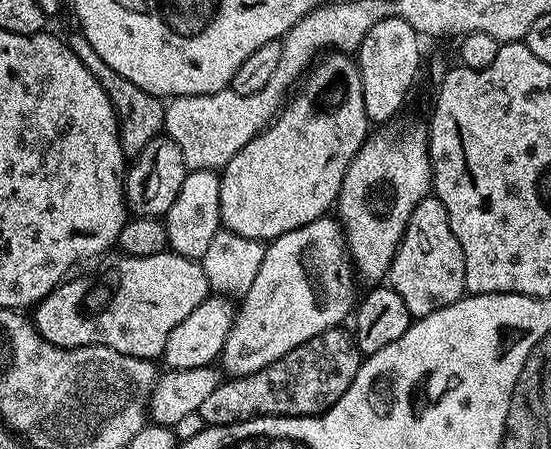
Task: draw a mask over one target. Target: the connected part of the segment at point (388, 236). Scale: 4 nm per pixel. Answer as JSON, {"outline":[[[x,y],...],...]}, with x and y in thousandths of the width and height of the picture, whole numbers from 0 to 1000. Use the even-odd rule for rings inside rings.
{"outline":[[[697,276],[677,287],[668,310],[650,330],[628,392],[621,401],[617,434],[606,461],[613,492],[624,508],[624,535],[632,541],[632,572],[644,608],[653,610],[668,633],[682,633],[702,612],[715,579],[715,561],[737,517],[744,472],[759,463],[768,441],[779,439],[784,423],[784,361],[777,354],[777,290],[762,281],[719,281]]]}

